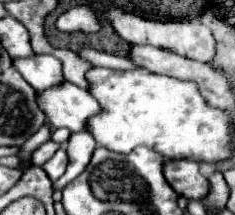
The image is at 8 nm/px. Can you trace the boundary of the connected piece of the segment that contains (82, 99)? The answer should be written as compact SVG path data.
M70 82L46 90L42 96L38 96L38 104L44 110L50 126L64 126L72 132L88 130L90 116L102 112L100 104L88 90L82 90Z

